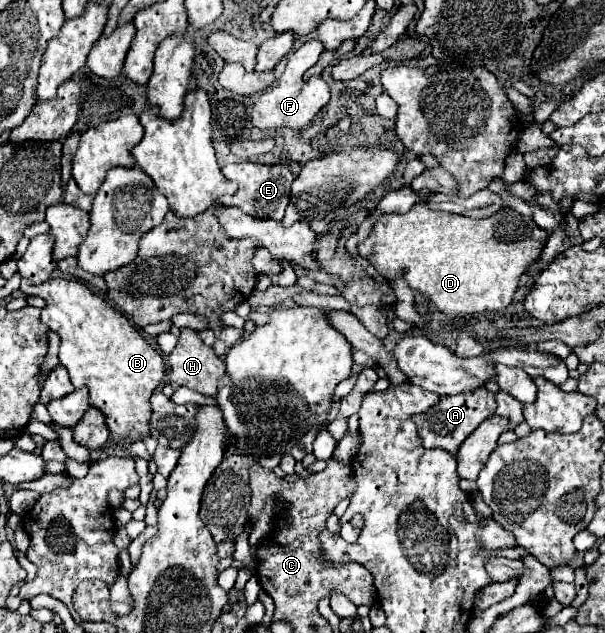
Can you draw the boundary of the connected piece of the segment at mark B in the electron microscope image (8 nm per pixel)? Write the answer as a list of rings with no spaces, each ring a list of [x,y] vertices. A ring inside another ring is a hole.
[[[21,279],[19,291],[39,295],[47,301],[47,307],[41,311],[41,321],[61,337],[59,361],[69,371],[75,389],[89,389],[89,405],[103,413],[117,447],[129,447],[133,443],[127,439],[131,431],[147,437],[151,419],[149,397],[163,383],[167,371],[161,353],[119,311],[81,281],[49,279],[41,285],[33,285]]]

